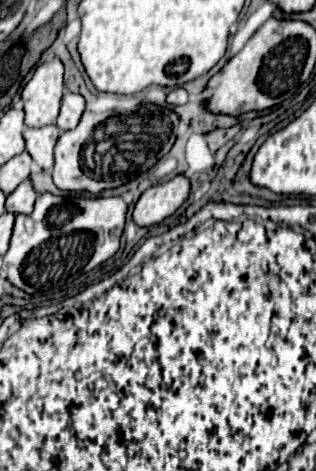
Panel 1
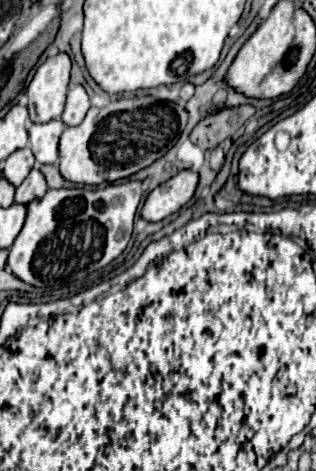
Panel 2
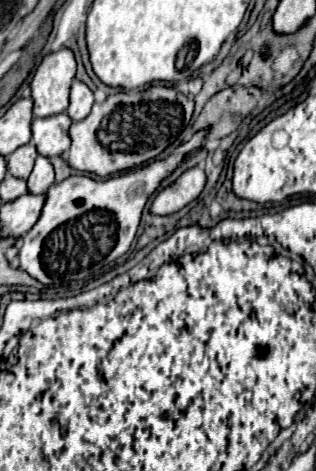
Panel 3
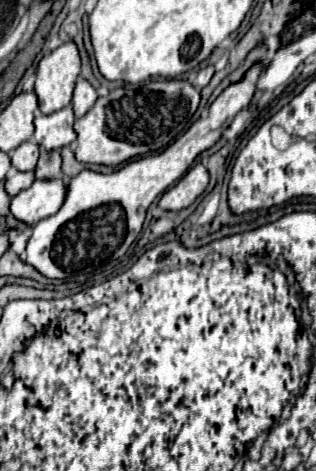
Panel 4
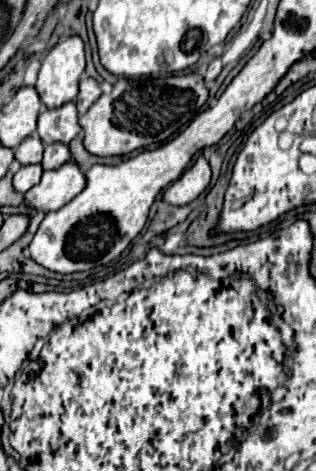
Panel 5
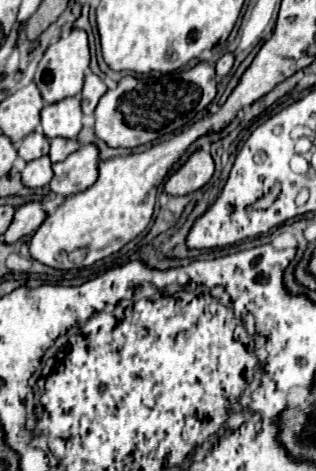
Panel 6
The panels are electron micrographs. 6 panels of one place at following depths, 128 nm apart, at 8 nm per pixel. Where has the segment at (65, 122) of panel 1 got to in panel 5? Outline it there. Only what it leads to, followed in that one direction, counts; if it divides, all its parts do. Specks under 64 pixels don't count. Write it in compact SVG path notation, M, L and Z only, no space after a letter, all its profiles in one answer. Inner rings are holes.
M82 76L82 80L80 80L80 92L78 92L78 98L76 98L78 114L82 116L100 98L100 94L102 94L100 84L94 78L90 78L90 76Z

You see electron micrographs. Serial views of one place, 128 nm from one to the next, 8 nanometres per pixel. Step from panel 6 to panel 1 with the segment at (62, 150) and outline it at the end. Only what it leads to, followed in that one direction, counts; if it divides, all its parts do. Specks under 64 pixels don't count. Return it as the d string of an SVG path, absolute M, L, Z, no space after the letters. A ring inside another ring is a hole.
M26 178L6 200L6 210L14 214L30 214L34 208L34 202L38 198L38 192L32 186L32 180Z

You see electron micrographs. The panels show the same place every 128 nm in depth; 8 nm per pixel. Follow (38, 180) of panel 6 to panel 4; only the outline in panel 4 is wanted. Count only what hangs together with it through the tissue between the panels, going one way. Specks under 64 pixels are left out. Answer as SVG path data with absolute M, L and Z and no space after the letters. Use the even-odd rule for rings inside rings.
M20 170L10 172L8 178L6 178L6 192L8 192L10 196L16 196L18 192L30 188L34 180L36 180L36 178L34 178L34 172L20 172Z

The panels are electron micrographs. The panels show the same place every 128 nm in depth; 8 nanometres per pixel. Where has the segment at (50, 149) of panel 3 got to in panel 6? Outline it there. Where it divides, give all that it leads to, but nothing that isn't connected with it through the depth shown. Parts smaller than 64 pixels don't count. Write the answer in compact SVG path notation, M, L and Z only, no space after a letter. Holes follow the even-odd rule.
M76 96L42 108L42 130L48 138L76 138L82 130L82 108Z

